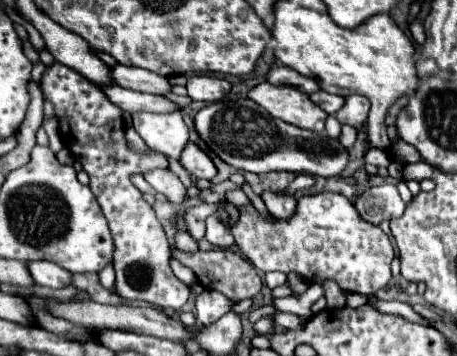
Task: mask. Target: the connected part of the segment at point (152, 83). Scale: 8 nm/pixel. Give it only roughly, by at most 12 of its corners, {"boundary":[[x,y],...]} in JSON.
{"boundary":[[124,64],[112,68],[118,86],[158,96],[172,92],[166,76]]}

